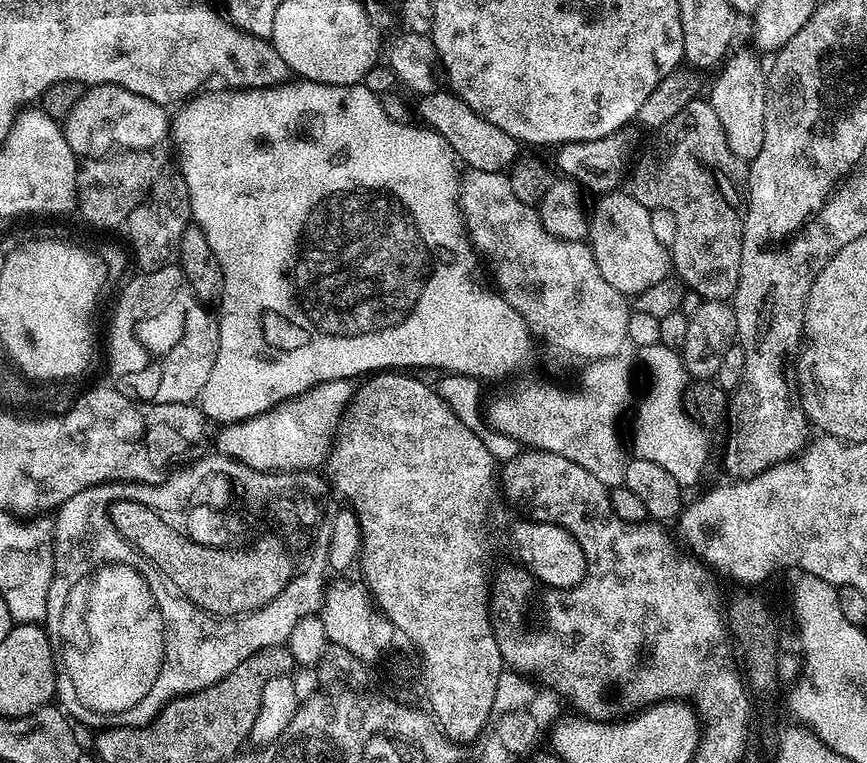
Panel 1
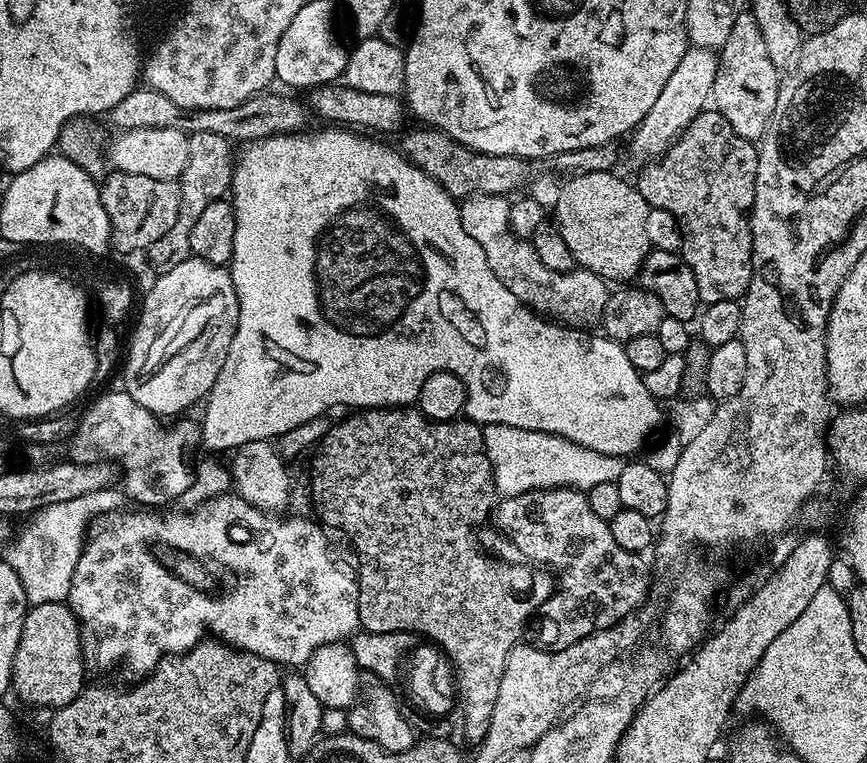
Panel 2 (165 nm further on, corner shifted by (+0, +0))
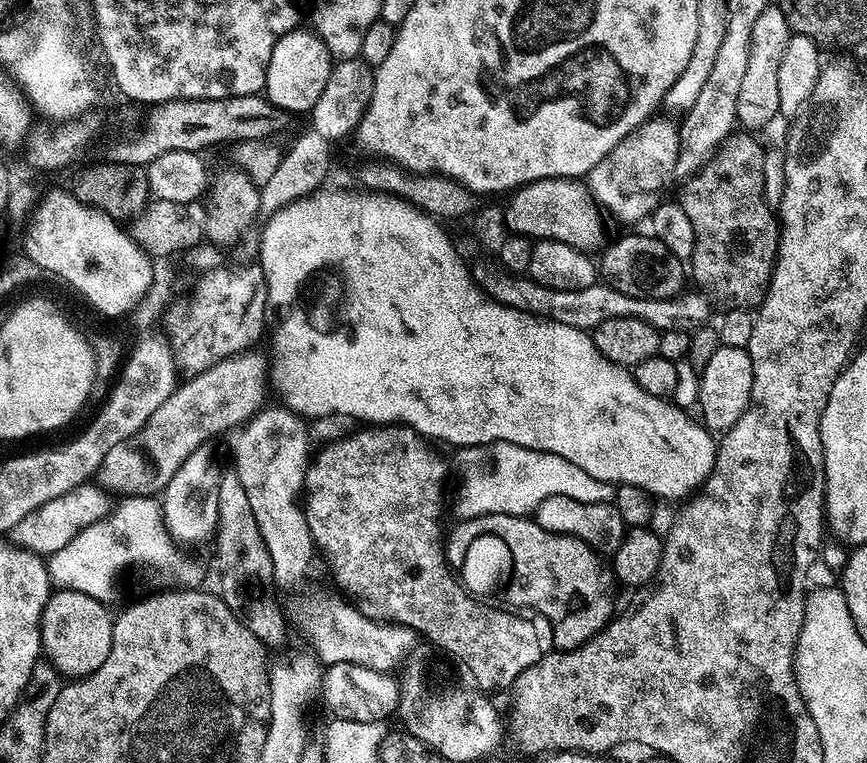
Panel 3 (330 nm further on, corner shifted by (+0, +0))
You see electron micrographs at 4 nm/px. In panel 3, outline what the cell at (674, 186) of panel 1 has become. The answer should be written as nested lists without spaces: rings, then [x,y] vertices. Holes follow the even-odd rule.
[[[744,130],[733,131],[731,136],[727,136],[720,144],[720,147],[712,153],[712,157],[707,160],[701,168],[696,171],[693,176],[687,177],[683,181],[684,184],[680,188],[680,196],[678,196],[678,203],[682,206],[682,210],[686,210],[686,218],[690,218],[690,226],[694,226],[694,254],[690,261],[690,280],[692,280],[697,289],[703,295],[707,296],[709,301],[716,300],[725,309],[729,308],[746,308],[749,310],[759,309],[764,301],[764,296],[768,292],[768,286],[772,278],[772,270],[775,266],[776,251],[779,246],[780,229],[778,227],[777,217],[774,215],[774,208],[768,205],[768,200],[764,197],[764,148],[755,140],[755,135],[749,134]]]

